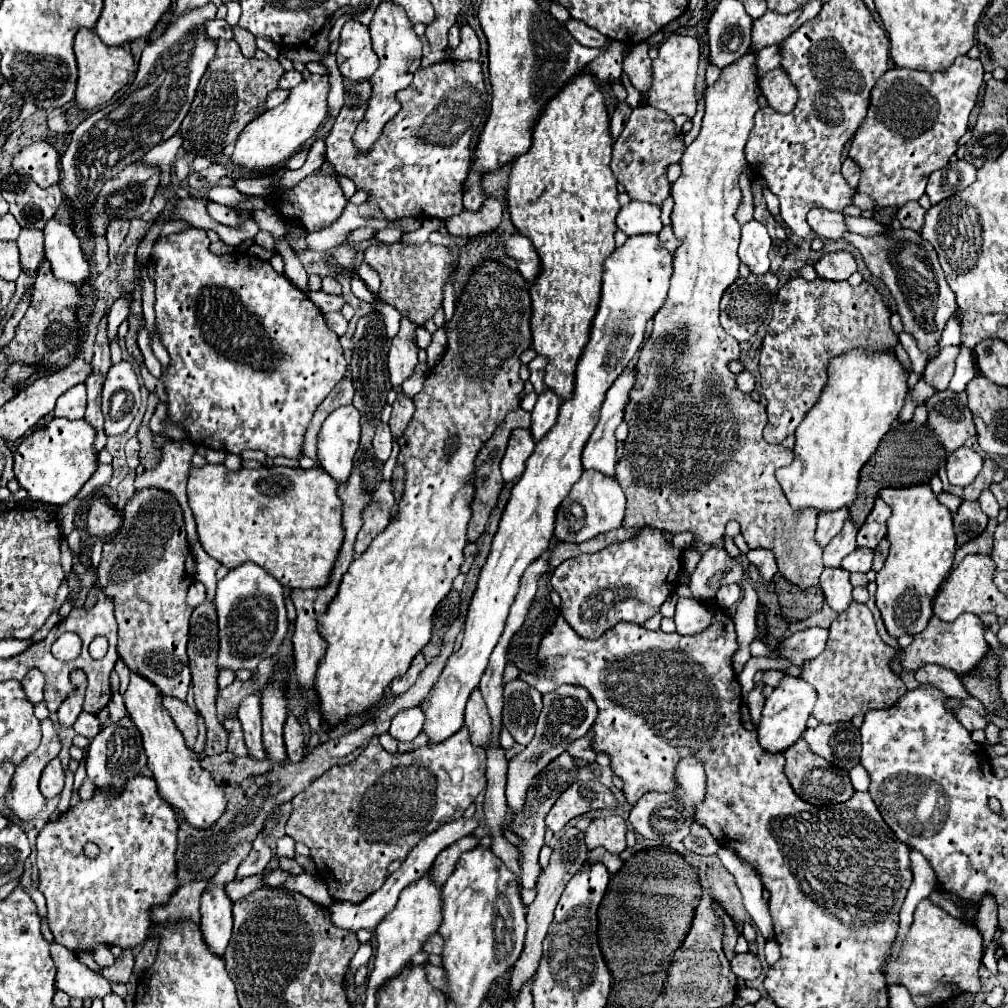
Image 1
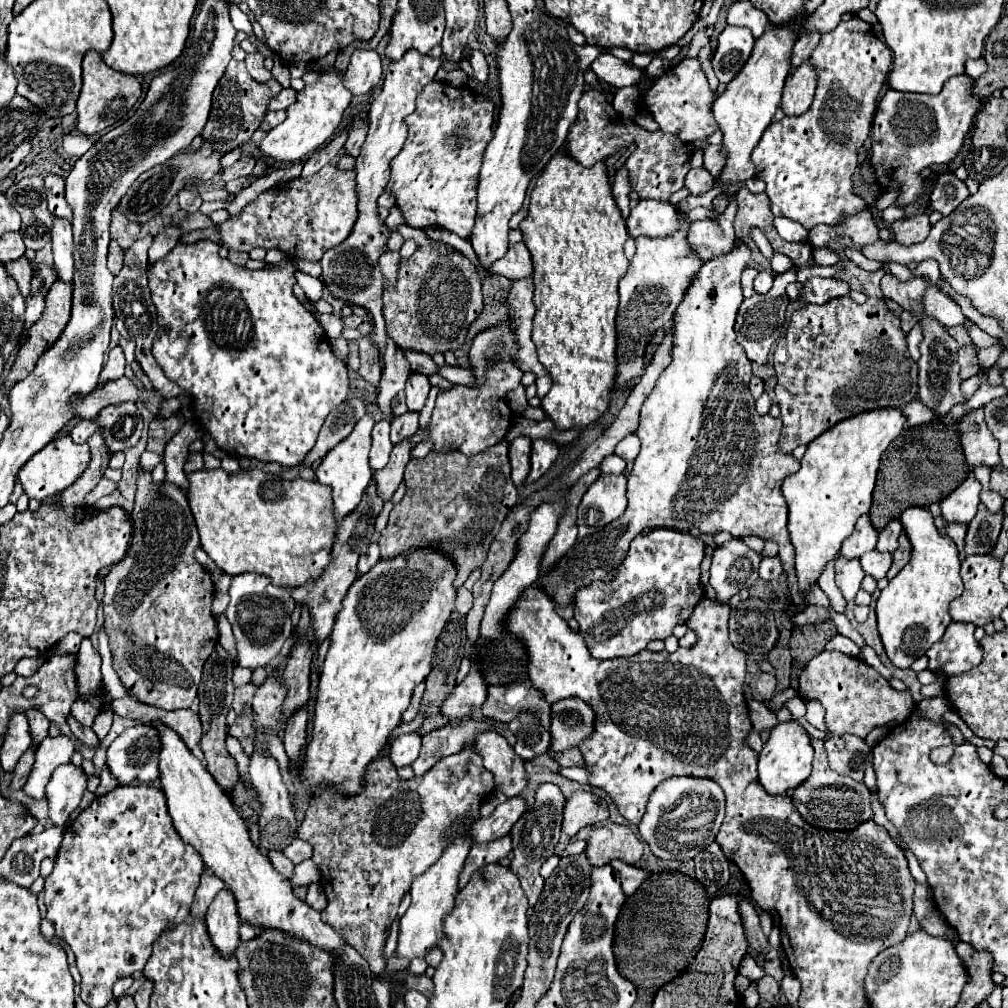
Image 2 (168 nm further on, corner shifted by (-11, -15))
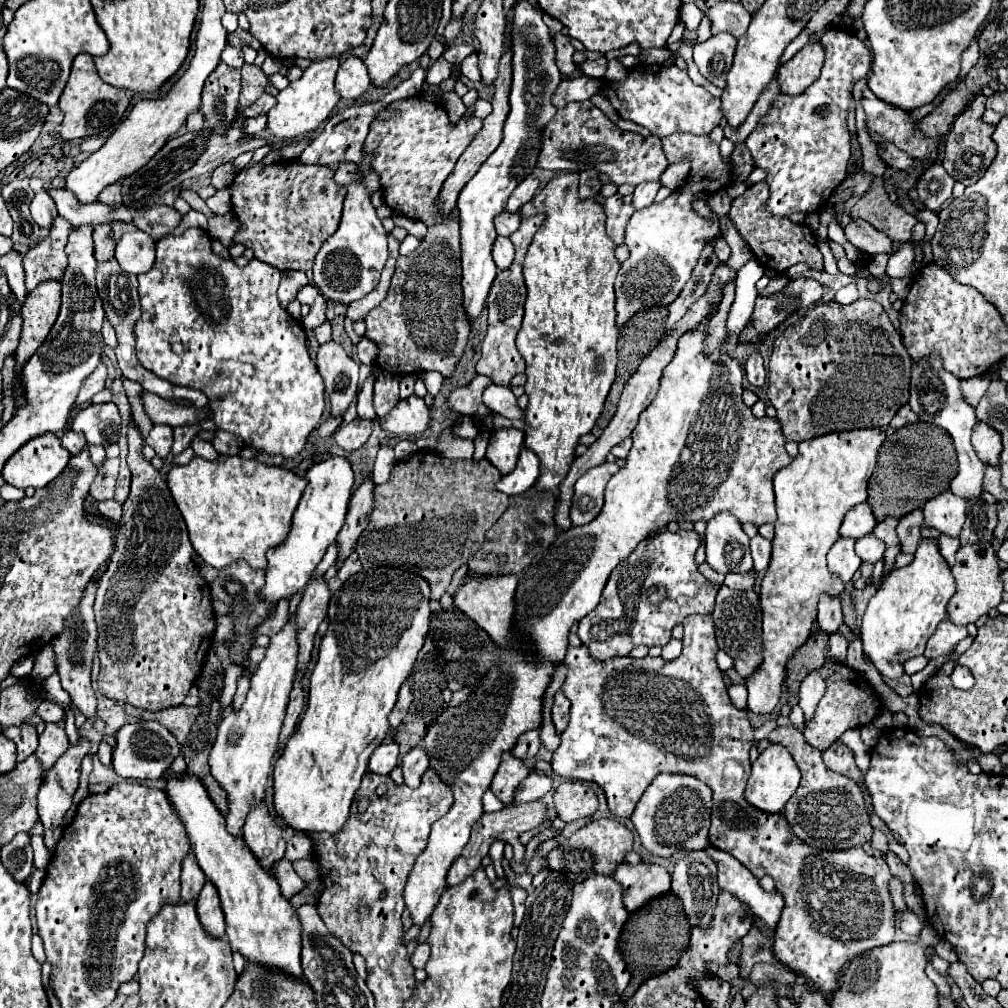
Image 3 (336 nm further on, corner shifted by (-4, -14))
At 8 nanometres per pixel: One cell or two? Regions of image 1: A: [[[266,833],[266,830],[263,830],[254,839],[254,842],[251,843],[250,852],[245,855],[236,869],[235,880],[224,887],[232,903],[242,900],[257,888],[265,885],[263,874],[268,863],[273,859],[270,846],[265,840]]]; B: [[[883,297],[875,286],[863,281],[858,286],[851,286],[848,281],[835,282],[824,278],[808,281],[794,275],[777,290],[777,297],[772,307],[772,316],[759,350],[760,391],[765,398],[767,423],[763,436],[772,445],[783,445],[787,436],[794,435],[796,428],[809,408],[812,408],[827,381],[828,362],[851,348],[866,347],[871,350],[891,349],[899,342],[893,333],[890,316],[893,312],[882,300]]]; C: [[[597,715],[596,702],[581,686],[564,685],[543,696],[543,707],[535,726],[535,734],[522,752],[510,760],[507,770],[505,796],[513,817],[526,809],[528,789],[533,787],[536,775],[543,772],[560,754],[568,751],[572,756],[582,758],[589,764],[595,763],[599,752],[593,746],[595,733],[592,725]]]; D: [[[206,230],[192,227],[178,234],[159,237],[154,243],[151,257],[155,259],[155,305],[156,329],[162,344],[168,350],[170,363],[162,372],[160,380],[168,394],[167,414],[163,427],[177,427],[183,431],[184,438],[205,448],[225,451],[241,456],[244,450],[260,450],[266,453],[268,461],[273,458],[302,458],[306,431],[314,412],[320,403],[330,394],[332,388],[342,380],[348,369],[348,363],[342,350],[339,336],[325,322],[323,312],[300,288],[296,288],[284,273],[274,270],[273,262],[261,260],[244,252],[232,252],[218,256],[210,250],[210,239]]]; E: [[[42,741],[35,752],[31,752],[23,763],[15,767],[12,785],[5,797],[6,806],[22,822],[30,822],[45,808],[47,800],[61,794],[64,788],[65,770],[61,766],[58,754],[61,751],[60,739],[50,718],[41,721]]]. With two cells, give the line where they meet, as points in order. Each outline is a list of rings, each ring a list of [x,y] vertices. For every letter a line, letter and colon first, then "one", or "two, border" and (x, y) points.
A: two, border (263, 873), (259, 872), (252, 876), (235, 879)
B: one
C: two, border (591, 729), (584, 735), (574, 739), (565, 748), (566, 751)
D: one
E: two, border (57, 757), (54, 757), (43, 768), (38, 778), (38, 789), (47, 799)

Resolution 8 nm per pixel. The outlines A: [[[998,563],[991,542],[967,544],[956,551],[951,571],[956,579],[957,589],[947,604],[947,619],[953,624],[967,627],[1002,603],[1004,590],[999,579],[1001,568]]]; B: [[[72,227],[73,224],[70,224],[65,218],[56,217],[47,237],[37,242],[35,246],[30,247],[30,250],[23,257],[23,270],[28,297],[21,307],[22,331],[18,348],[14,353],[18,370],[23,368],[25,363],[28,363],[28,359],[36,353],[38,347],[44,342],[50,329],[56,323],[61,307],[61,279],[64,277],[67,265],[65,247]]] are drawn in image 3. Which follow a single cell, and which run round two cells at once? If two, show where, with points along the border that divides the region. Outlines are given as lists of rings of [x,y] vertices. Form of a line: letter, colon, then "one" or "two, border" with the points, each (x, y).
A: one
B: two, border (60, 281), (57, 279), (47, 279), (28, 292)

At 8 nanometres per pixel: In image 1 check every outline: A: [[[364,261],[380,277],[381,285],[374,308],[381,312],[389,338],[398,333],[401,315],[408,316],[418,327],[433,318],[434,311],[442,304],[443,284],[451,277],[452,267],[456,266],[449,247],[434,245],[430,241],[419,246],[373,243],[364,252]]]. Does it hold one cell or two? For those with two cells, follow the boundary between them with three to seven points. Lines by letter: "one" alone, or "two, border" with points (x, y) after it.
A: two, border (378, 300), (389, 303), (400, 315)

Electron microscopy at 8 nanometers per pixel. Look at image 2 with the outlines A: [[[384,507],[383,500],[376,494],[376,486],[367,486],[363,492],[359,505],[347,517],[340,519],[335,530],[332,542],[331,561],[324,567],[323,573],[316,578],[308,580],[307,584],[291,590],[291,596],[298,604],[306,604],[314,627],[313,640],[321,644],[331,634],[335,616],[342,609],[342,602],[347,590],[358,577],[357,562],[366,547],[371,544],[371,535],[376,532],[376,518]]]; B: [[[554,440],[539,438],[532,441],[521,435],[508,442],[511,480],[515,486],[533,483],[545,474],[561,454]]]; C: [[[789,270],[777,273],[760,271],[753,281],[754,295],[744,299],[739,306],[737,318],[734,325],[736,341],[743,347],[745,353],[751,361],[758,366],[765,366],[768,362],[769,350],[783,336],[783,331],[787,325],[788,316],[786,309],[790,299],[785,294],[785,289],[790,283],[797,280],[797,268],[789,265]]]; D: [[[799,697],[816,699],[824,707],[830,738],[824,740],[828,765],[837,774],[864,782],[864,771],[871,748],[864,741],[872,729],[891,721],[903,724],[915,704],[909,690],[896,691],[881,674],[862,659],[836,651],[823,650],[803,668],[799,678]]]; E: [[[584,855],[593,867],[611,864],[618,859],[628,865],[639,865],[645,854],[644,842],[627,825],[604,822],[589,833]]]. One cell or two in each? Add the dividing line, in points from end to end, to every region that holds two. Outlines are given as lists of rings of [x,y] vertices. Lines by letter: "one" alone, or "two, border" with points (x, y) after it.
A: one
B: two, border (532, 441), (529, 451), (530, 468), (527, 471), (524, 483)
C: two, border (775, 273), (770, 288), (765, 293), (754, 294)
D: two, border (830, 736), (848, 733), (863, 739)
E: one

